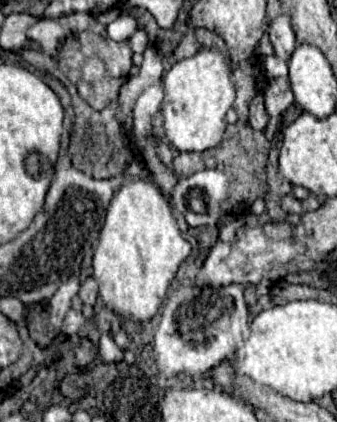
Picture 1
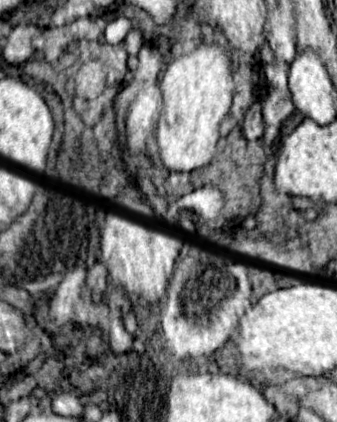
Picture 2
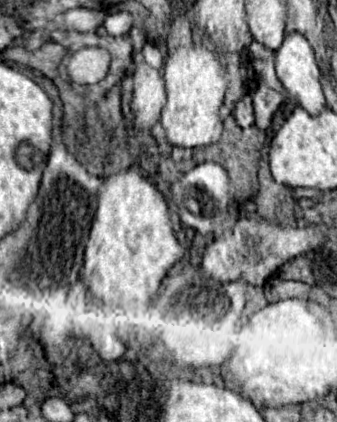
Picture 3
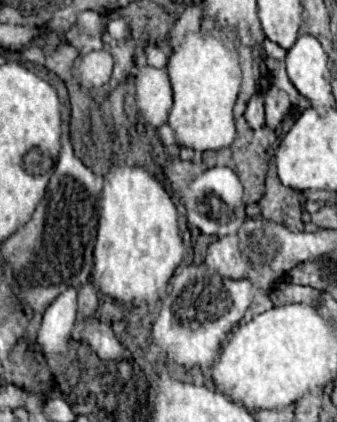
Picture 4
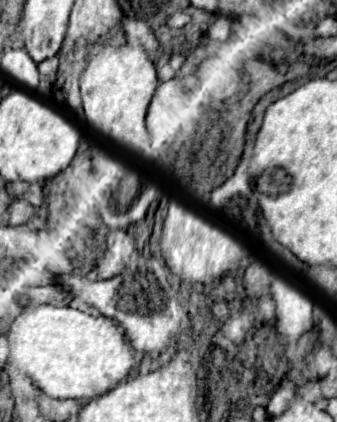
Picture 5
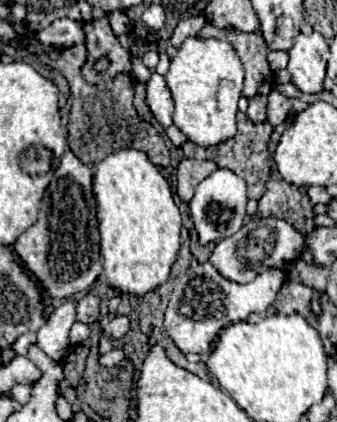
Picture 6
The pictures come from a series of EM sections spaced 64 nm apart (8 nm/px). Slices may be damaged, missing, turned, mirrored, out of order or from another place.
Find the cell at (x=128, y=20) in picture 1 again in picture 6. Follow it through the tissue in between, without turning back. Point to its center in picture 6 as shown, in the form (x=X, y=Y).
(x=121, y=24)

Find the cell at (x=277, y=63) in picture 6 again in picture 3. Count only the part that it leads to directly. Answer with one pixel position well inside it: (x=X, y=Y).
(x=257, y=52)

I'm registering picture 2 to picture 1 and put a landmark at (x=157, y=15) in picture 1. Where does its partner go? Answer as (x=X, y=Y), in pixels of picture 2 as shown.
(x=153, y=12)

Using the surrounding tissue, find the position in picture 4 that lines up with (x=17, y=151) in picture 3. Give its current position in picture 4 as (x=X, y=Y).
(x=26, y=159)

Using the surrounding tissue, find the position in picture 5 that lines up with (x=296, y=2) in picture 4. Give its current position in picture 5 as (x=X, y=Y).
(x=27, y=16)

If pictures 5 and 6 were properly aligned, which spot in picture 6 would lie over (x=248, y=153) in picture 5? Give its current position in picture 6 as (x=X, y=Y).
(x=63, y=132)

